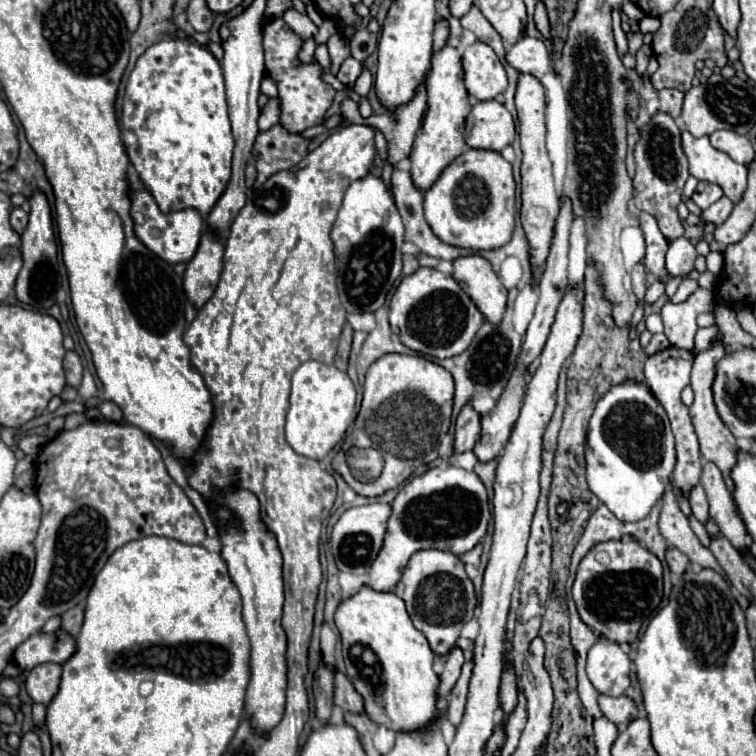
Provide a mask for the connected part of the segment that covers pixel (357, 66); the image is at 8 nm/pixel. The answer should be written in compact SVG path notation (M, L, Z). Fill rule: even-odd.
M349 56L349 58L341 64L341 68L339 68L339 72L337 72L337 80L339 80L341 84L353 84L353 82L359 78L361 70L363 70L361 62L357 62L355 58Z

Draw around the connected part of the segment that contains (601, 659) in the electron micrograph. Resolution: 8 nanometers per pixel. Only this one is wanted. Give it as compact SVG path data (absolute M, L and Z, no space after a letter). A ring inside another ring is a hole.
M599 640L587 656L587 676L599 694L621 696L629 688L631 662L619 644Z

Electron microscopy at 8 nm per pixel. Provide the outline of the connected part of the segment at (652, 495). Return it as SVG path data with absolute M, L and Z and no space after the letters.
M625 380L599 398L589 420L585 458L589 490L619 520L639 522L649 514L671 480L677 452L665 408L645 384Z

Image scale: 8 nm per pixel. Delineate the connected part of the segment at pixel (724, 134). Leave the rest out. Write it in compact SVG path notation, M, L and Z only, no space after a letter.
M717 130L715 134L711 134L711 144L717 150L729 154L731 160L735 160L739 164L749 164L755 156L755 152L751 148L751 142L745 136L733 134L729 130Z

